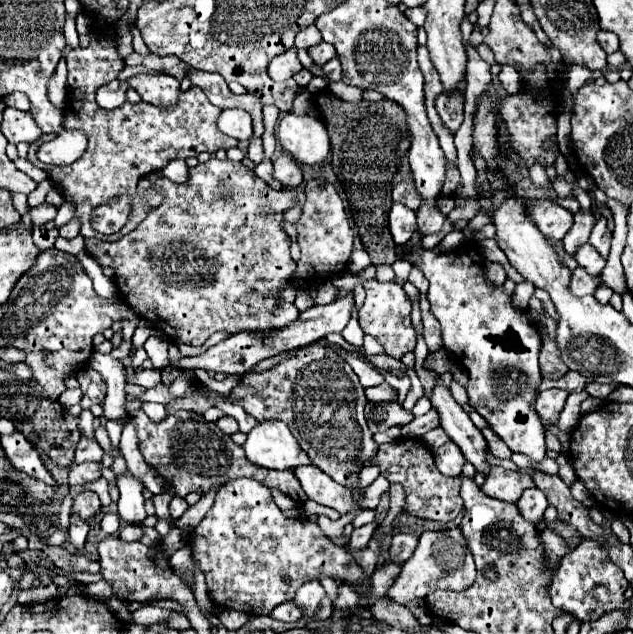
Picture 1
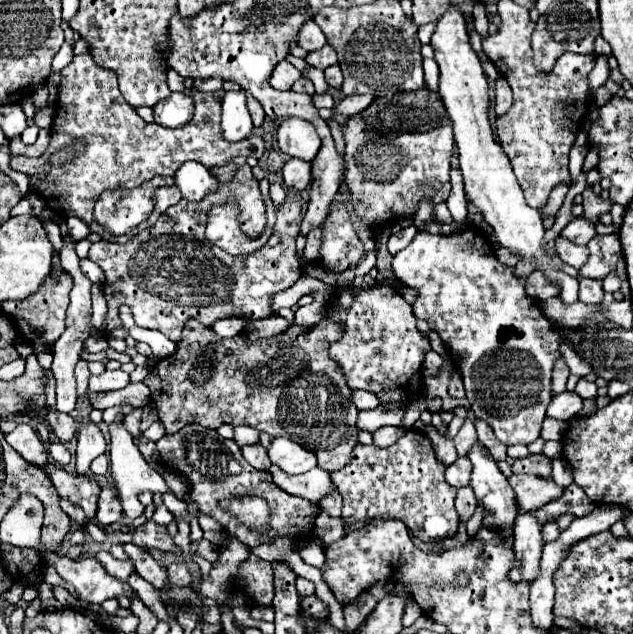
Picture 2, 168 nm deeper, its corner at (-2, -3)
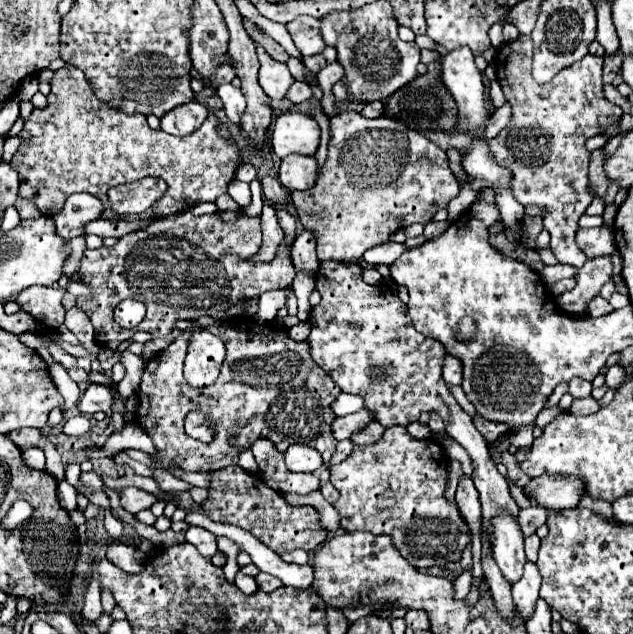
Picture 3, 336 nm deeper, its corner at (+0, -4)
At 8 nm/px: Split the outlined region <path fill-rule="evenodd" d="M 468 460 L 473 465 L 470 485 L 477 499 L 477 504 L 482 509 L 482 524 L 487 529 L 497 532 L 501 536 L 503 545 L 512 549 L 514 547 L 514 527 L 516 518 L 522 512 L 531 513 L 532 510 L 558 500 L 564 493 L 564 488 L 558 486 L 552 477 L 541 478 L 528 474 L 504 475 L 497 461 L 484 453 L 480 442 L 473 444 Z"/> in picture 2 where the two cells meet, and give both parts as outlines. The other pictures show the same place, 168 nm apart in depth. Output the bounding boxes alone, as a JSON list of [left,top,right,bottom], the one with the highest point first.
[[468,441,522,549],[508,474,564,513]]

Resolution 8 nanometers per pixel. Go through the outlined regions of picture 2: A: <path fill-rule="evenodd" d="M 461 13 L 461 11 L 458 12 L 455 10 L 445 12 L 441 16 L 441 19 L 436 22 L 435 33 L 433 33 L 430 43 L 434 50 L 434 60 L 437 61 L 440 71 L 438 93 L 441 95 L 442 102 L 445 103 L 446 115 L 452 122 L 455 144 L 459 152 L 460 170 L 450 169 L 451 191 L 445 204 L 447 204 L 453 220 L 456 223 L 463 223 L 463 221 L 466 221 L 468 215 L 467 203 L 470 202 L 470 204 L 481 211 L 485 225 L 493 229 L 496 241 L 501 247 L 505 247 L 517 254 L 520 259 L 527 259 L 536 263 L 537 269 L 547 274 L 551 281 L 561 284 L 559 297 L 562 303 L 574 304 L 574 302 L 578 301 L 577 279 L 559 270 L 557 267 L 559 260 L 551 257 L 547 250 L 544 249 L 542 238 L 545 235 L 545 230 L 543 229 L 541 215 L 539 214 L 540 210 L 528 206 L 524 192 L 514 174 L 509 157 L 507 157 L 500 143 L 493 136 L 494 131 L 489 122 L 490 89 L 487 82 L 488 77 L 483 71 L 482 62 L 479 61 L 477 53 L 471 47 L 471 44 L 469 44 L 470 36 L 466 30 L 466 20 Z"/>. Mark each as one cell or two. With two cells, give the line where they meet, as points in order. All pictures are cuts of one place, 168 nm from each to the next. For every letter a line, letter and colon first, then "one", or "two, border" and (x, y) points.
A: two, border (460, 170), (465, 196), (468, 201)

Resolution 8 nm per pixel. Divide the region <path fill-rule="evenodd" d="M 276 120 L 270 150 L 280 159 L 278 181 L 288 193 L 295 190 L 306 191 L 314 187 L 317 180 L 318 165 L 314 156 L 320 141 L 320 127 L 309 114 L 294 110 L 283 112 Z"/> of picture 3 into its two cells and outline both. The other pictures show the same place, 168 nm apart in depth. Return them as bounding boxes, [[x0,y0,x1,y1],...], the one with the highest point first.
[[270,112,320,160],[278,154,318,193]]

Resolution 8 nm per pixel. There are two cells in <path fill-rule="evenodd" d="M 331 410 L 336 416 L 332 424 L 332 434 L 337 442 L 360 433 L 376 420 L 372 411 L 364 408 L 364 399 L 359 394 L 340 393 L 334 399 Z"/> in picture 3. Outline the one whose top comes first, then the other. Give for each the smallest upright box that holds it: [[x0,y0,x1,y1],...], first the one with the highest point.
[[331,393,364,417],[332,408,375,442]]

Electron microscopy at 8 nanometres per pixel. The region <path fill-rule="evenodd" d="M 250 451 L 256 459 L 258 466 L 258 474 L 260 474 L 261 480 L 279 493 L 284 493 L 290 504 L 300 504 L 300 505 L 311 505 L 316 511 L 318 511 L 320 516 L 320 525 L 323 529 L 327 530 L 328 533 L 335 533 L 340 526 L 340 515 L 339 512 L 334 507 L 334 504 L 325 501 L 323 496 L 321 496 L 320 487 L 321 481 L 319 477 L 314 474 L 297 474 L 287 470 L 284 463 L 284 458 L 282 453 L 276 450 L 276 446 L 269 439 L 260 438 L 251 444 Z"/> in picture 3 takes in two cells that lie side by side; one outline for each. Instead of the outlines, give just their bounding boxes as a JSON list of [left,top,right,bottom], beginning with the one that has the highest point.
[[251,438,321,496],[288,491,340,533]]

